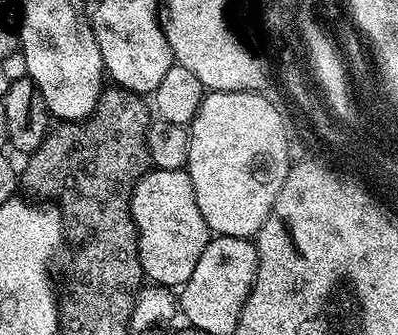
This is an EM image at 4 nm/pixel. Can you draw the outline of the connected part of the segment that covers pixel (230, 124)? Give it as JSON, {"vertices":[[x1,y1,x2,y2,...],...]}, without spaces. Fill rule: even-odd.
{"vertices":[[259,91,208,92,197,107,195,118,189,126,189,155,185,168,191,176,193,191,197,195,197,207,201,207,205,223,211,228,212,234,220,237,254,238,265,223,290,167,290,161,286,158,288,126,283,125,278,107,261,94]]}

